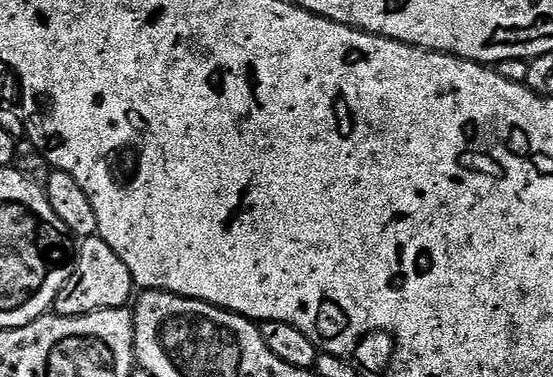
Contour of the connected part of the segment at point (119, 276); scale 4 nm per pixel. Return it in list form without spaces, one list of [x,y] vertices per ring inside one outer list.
[[[98,236],[83,239],[78,246],[78,257],[72,267],[70,280],[62,284],[54,303],[55,313],[63,318],[73,318],[89,314],[95,310],[118,310],[127,307],[133,301],[134,283],[130,276],[130,268],[118,260],[118,252],[110,248]]]

